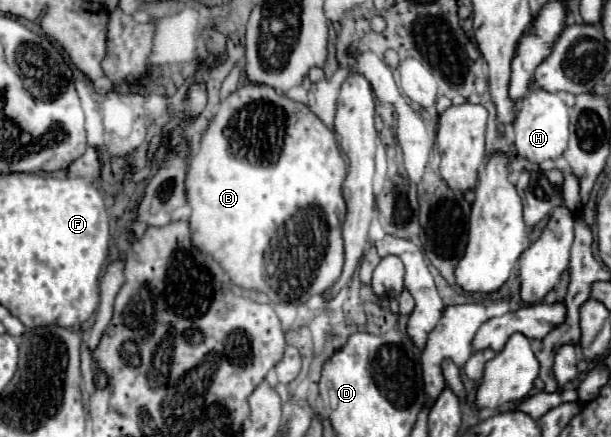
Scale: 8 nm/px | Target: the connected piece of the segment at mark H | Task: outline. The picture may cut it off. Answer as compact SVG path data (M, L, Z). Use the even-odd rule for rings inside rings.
M535 88L519 102L519 110L513 120L513 130L515 130L515 148L519 156L535 164L541 164L545 160L557 160L567 150L569 142L569 110L557 94Z

